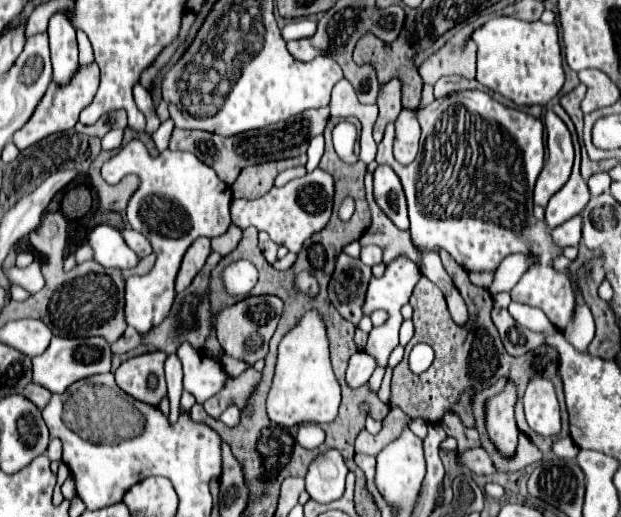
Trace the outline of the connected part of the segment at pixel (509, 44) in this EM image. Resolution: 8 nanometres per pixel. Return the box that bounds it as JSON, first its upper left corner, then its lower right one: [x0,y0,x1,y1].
[472,18,564,106]

